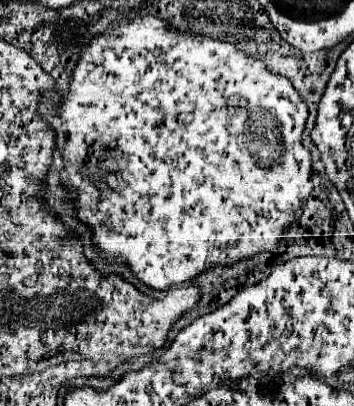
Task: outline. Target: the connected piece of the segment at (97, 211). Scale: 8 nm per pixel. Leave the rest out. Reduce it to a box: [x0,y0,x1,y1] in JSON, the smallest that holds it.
[59,17,313,289]

